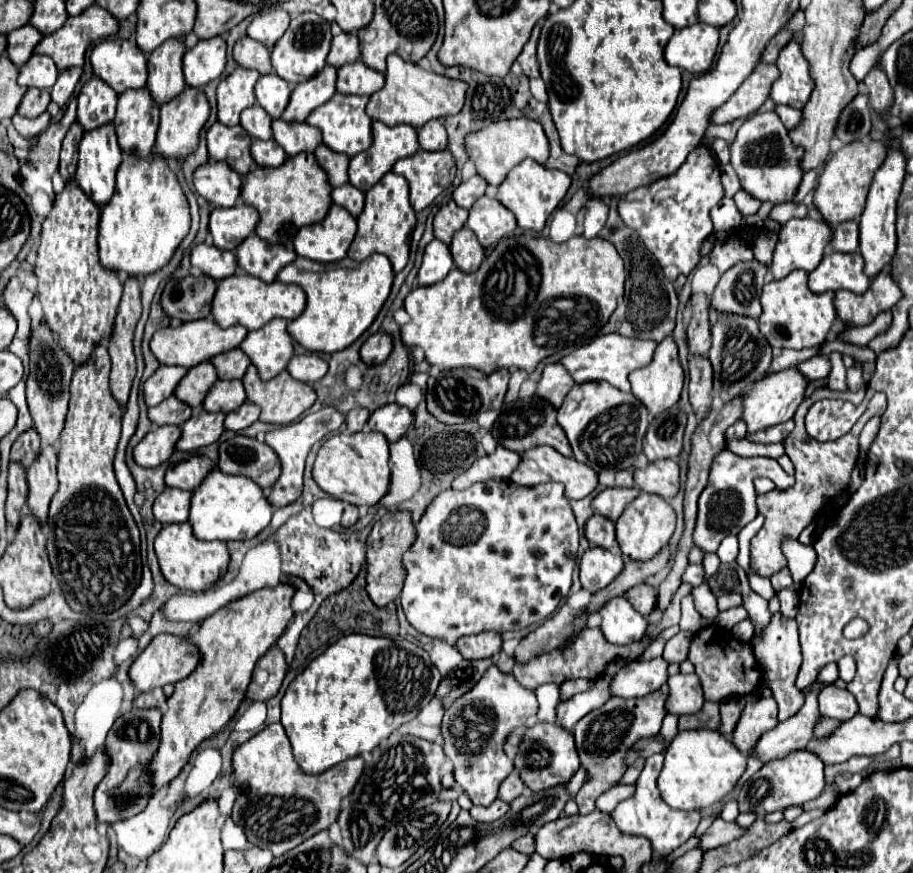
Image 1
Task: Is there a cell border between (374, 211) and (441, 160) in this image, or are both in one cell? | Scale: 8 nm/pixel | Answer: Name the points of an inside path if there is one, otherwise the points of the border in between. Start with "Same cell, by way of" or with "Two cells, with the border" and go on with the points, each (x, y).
Two cells, with the border (392, 170), (397, 175), (402, 175), (403, 177), (407, 178), (410, 189), (410, 202), (413, 206), (413, 209), (416, 212)

